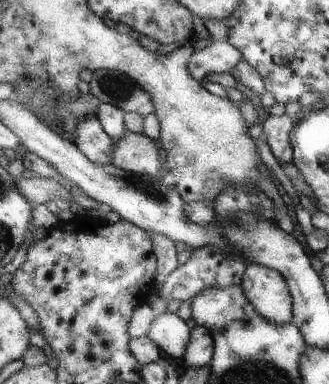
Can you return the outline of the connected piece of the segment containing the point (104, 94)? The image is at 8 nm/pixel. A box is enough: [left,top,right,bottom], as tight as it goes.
[89,68,156,116]

